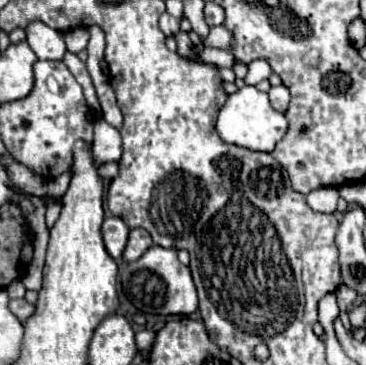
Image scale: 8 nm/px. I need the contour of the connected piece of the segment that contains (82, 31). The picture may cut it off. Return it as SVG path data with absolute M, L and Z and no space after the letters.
M73 28L73 30L65 32L65 44L75 54L87 46L87 40L89 40L87 28Z

